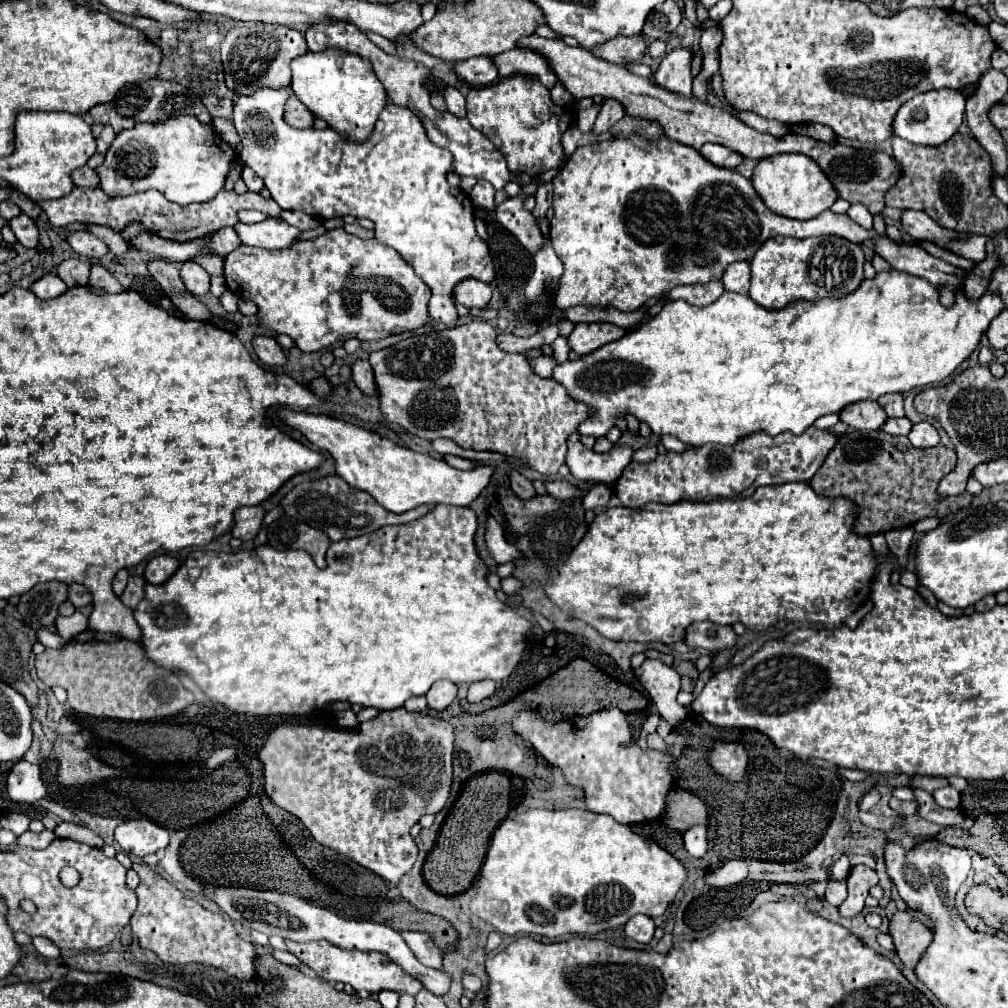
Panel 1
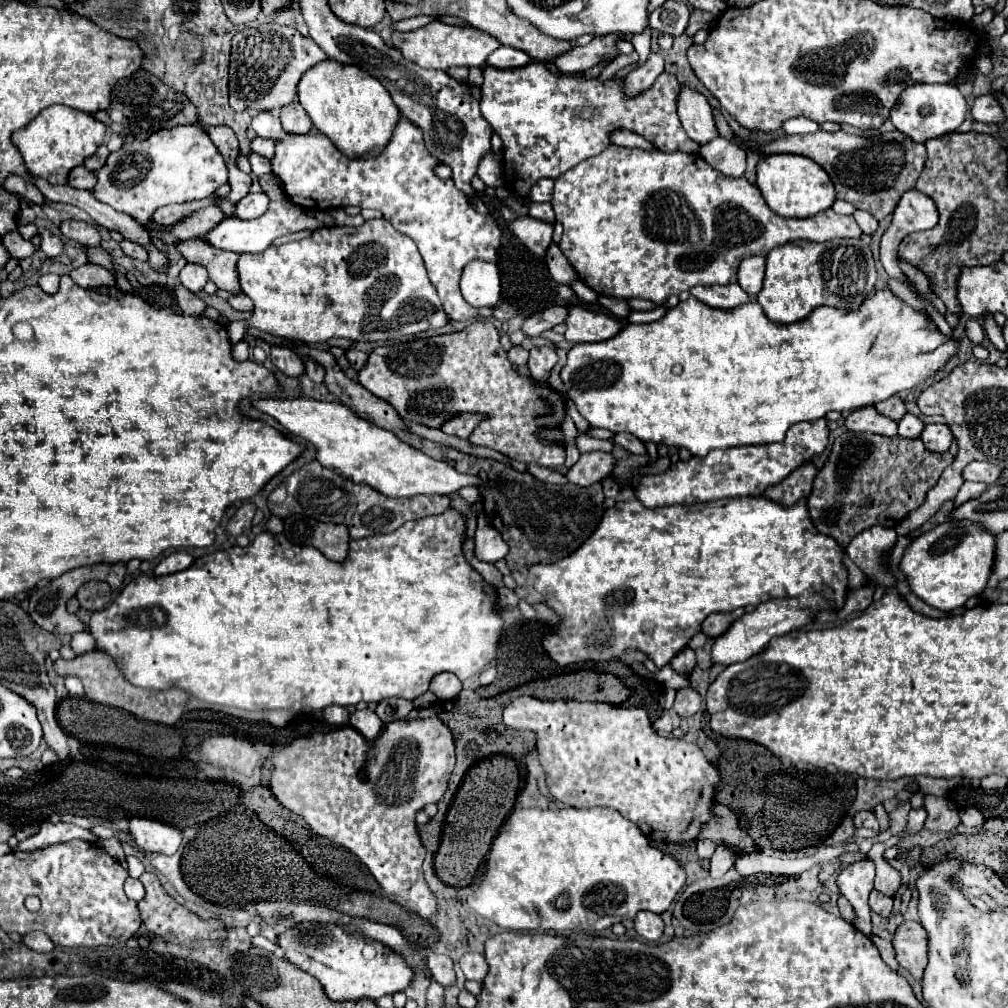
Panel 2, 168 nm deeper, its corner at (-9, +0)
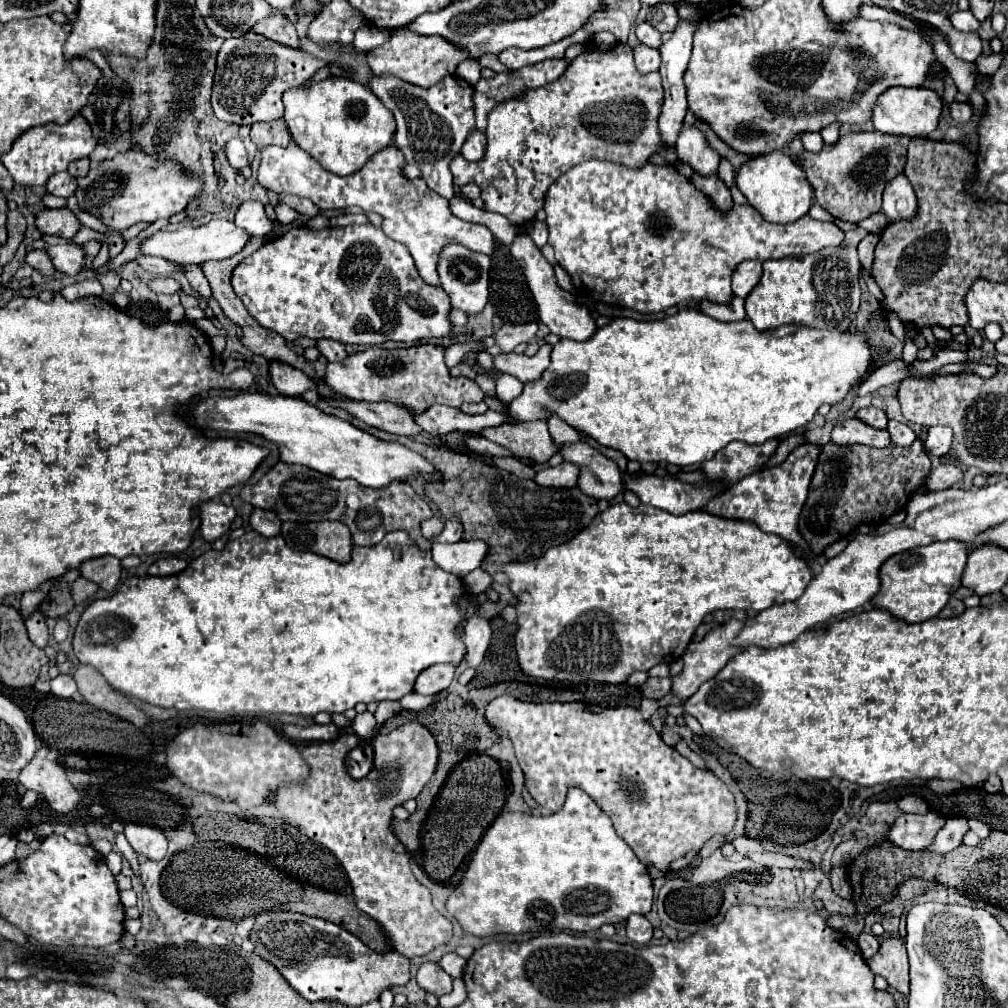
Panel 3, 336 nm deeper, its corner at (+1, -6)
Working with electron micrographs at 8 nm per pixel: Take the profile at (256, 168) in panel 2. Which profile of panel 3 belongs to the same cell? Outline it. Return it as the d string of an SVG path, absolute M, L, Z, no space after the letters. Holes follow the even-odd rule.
M231 139L225 145L225 155L227 155L227 161L233 169L247 167L247 151L245 151L245 145L241 139Z

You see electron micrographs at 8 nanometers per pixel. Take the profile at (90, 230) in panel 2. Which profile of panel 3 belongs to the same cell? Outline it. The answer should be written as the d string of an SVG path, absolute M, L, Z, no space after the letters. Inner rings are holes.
M45 209L41 211L37 217L35 217L35 225L41 233L47 233L47 235L59 235L63 239L71 239L81 223L77 221L77 217L67 209Z

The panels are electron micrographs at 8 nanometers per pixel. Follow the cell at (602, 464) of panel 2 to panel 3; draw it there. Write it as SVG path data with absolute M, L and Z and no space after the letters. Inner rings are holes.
M561 463L557 467L545 467L545 469L539 469L533 477L533 481L537 485L543 485L543 487L575 487L577 485L577 467L573 463Z

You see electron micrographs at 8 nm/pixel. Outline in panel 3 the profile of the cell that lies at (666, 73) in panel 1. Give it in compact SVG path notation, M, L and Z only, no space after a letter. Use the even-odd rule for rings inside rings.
M683 127L677 137L677 159L687 163L695 173L709 177L717 175L719 169L719 155L707 145L703 133L695 127Z

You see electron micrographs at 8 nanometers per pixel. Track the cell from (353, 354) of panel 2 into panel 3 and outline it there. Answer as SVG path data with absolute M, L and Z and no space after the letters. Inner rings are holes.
M319 339L317 349L321 355L327 357L327 361L343 361L347 357L347 349L343 343L337 343L333 339Z

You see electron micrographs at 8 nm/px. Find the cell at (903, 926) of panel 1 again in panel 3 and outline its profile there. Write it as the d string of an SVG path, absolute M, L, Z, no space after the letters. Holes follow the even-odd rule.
M889 937L881 943L877 955L873 955L867 965L875 975L887 979L887 983L901 995L909 993L909 963L905 943L901 939Z

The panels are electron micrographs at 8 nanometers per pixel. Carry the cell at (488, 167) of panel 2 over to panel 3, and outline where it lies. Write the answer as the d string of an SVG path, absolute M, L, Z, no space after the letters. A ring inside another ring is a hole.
M473 131L473 135L469 135L469 139L465 139L465 147L461 149L461 155L465 155L467 161L479 161L483 159L485 153L485 133L483 131Z

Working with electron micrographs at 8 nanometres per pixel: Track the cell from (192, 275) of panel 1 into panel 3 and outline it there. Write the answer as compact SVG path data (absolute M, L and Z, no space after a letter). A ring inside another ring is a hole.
M153 277L149 281L149 289L155 293L177 293L181 291L181 285L173 277Z

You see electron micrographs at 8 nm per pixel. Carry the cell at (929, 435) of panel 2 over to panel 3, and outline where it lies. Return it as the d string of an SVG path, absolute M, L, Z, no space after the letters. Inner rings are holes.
M935 425L929 429L929 435L925 439L925 447L931 455L937 455L937 457L943 457L949 453L949 447L951 447L951 439L953 439L953 431L949 427L943 427L943 425Z

